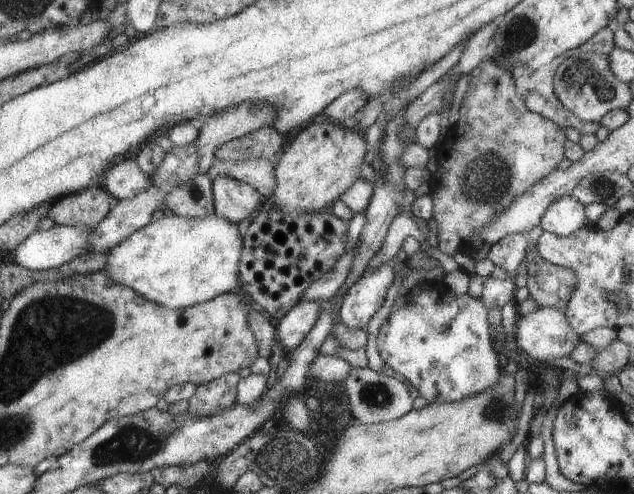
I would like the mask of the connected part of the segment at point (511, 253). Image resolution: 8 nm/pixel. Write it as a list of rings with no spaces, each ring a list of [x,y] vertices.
[[[526,233],[506,235],[490,247],[487,259],[514,279],[517,267],[525,258],[530,244]]]

